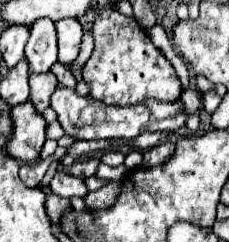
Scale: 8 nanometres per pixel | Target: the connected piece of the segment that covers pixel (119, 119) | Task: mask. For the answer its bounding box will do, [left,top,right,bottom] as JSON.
[50,86,188,140]

